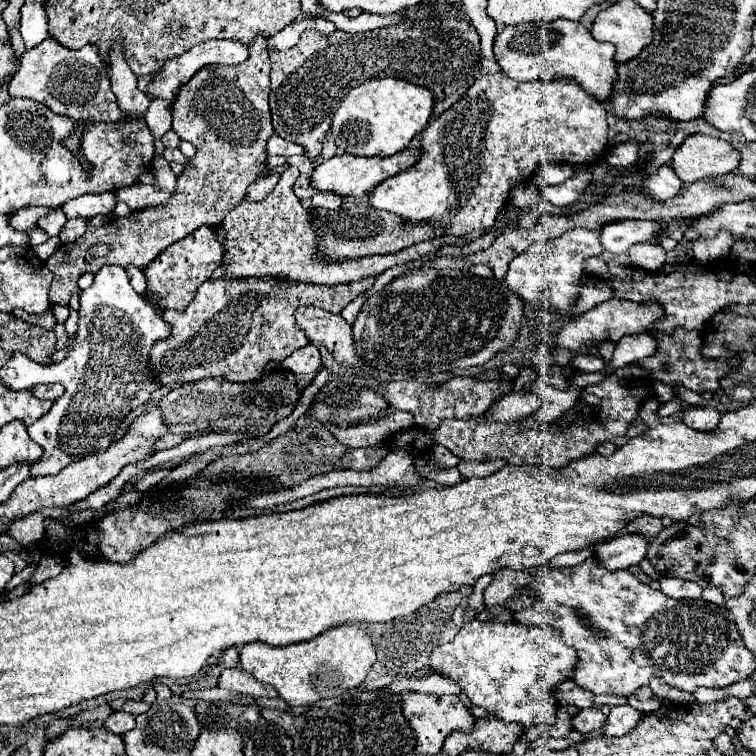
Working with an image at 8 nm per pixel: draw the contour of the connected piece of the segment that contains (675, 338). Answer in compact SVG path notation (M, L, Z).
M678 329L672 335L662 335L662 333L654 333L656 341L658 341L658 351L656 355L648 357L646 361L642 361L642 369L646 371L648 377L658 377L660 381L668 383L668 385L684 385L690 391L696 393L706 393L706 391L718 391L720 389L720 377L726 375L736 363L738 359L732 359L730 363L726 361L708 361L702 357L700 349L702 349L702 337L700 331L684 331Z

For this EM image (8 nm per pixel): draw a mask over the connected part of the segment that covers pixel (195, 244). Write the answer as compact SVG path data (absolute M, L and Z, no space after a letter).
M198 227L192 235L186 235L184 239L172 243L164 253L160 253L146 269L146 281L148 281L148 295L152 303L158 303L164 311L184 311L188 303L192 303L196 289L208 281L214 273L214 269L220 265L224 257L222 245L216 241L216 233L212 227Z

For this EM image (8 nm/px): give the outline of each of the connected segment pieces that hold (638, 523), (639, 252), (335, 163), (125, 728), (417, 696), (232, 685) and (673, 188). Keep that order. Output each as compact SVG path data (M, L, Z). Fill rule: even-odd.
M642 515L642 517L634 519L632 523L628 523L626 533L638 533L638 535L644 535L648 541L652 541L662 529L664 529L664 525L662 525L662 521L658 517Z
M660 241L652 243L636 243L628 251L630 263L636 267L642 267L646 271L656 271L666 263L666 251L662 249Z
M404 149L392 157L354 157L354 155L336 155L320 165L316 165L316 169L312 171L312 187L316 187L318 191L328 191L328 193L336 193L336 195L366 195L370 193L374 187L378 187L382 181L386 181L388 177L412 167L412 163L416 163L420 151L418 149Z
M114 711L104 723L104 729L112 731L114 735L124 735L124 733L132 731L134 727L136 727L134 717L130 713L122 713L122 711Z
M404 693L402 695L402 705L404 705L404 717L408 719L410 727L416 731L416 753L422 755L436 755L442 751L444 739L454 733L454 731L470 731L474 727L474 717L470 709L460 701L458 695L446 695L446 697L436 697L428 693Z
M240 667L224 669L222 675L220 675L220 681L218 681L218 687L222 687L222 689L234 689L234 691L250 695L254 699L258 699L258 697L278 697L278 693L270 685L260 683L258 679L254 679L252 675L248 675Z
M662 165L656 173L650 173L644 179L644 185L646 185L644 191L650 193L654 199L670 199L672 195L678 193L678 189L682 187L682 181L678 179L672 167Z

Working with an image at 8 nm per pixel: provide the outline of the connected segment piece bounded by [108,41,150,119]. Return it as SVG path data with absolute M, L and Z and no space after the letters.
M116 41L110 47L108 53L108 67L110 67L110 81L112 81L112 91L118 99L120 109L132 117L132 119L140 119L146 115L146 109L150 105L150 97L146 93L142 93L136 83L138 77L132 73L132 69L128 67L126 59L124 59L124 45L120 41Z

